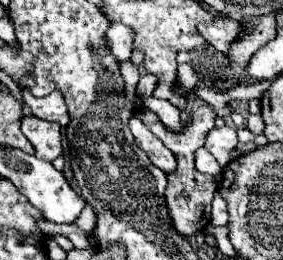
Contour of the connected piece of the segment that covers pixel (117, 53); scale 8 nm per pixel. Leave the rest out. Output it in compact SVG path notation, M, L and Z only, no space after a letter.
M113 24L113 30L107 32L105 40L109 44L113 58L119 60L119 64L131 58L131 52L133 52L133 30L131 28L123 24Z

